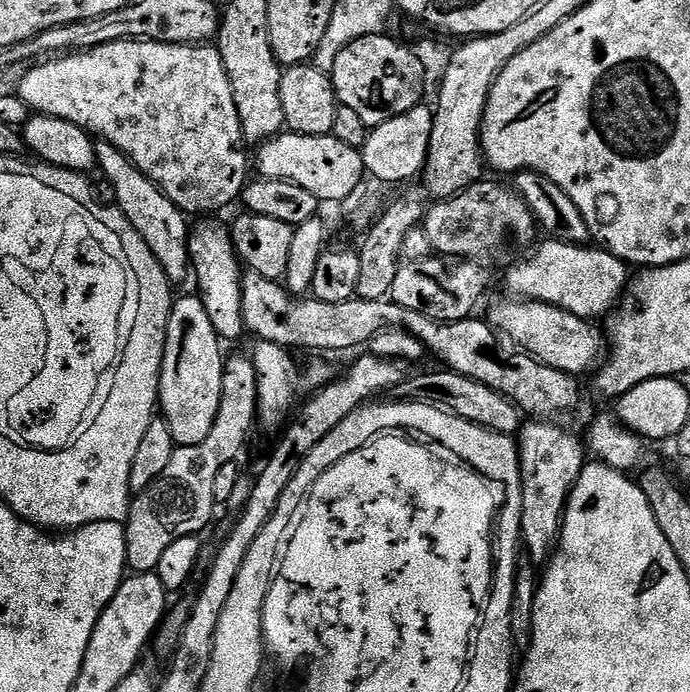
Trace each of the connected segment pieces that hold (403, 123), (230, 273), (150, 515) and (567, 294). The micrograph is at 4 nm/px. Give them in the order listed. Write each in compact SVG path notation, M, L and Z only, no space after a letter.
M424 107L406 110L406 114L398 114L398 118L390 118L369 131L362 149L364 171L369 177L373 176L384 184L400 184L415 176L417 179L423 173L424 163L428 161L433 113L431 107Z
M201 217L193 223L188 235L188 253L191 258L191 271L198 278L198 295L203 302L203 309L209 315L211 325L223 341L236 340L246 329L242 318L243 267L239 256L233 250L231 231L222 226L217 217Z
M229 355L224 362L224 377L222 378L222 398L218 402L218 414L214 418L214 426L210 426L210 434L197 444L186 444L177 447L174 458L170 458L170 466L158 474L152 485L133 499L129 510L128 519L124 524L126 534L126 558L128 568L133 573L155 572L162 554L166 554L172 543L178 538L187 536L200 536L203 528L212 520L212 511L218 508L214 498L214 478L218 478L218 470L226 463L224 452L240 452L248 444L248 435L252 427L257 427L257 408L259 406L258 378L255 374L253 361L246 355Z
M544 238L529 256L524 256L504 276L509 297L537 300L566 310L589 322L595 316L607 317L625 295L630 283L630 268L603 246L588 248L584 244L567 244Z

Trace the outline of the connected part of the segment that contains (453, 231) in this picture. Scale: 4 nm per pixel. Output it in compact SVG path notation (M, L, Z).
M487 182L471 184L465 192L433 203L424 213L422 227L433 253L444 258L492 256L511 236L516 240L528 240L538 232L536 219L518 193L511 187Z

